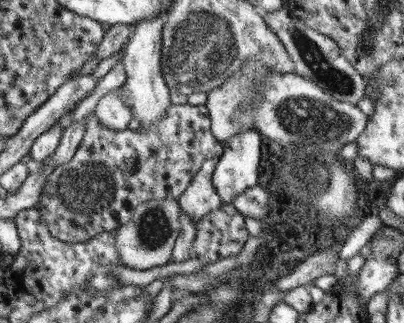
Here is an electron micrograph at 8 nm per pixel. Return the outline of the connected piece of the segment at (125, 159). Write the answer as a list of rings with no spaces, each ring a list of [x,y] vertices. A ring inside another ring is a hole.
[[[187,103],[170,104],[166,114],[155,125],[140,126],[136,130],[126,128],[115,131],[101,125],[96,115],[89,114],[77,151],[67,163],[53,167],[35,205],[50,236],[67,243],[81,243],[103,231],[113,232],[127,223],[131,210],[142,201],[162,197],[177,199],[201,163],[223,153],[223,145],[211,135],[209,126],[207,108],[204,105],[193,106]]]

